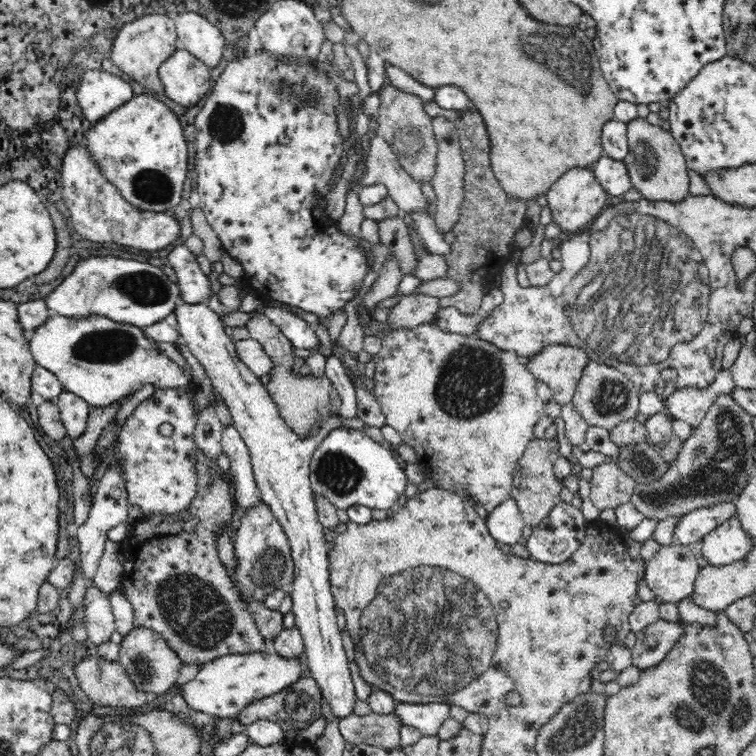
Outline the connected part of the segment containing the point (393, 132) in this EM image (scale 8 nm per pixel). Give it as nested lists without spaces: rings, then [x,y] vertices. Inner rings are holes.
[[[388,84],[380,88],[380,108],[378,108],[378,128],[380,136],[394,148],[394,154],[398,156],[402,168],[410,178],[414,178],[418,184],[432,182],[436,174],[436,160],[438,160],[438,140],[434,134],[432,120],[422,106],[422,98],[416,94],[408,94],[398,90],[396,86]]]

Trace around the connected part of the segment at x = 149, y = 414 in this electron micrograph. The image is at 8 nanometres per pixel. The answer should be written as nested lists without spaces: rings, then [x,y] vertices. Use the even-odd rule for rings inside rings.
[[[162,388],[152,398],[138,404],[138,408],[120,426],[114,460],[122,464],[124,486],[130,506],[142,508],[144,518],[150,514],[176,514],[190,506],[198,494],[198,474],[194,466],[196,442],[194,428],[198,426],[198,412],[192,406],[194,394],[186,388]],[[172,424],[172,436],[162,436],[160,426]]]

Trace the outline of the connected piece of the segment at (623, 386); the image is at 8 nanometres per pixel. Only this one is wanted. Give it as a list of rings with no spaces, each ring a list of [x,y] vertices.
[[[590,358],[576,384],[572,406],[576,412],[582,414],[588,426],[602,426],[606,430],[614,430],[620,422],[636,418],[636,414],[640,412],[640,396],[642,394],[638,394],[638,390],[626,374],[618,372],[616,368],[606,368],[604,364],[598,364],[594,358]]]

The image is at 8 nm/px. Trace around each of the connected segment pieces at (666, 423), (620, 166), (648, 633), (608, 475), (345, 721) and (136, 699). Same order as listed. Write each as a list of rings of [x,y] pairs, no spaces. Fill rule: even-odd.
[[[668,412],[654,414],[646,420],[646,444],[652,448],[660,448],[668,464],[672,464],[682,452],[684,442],[680,442],[680,438],[674,434],[672,416]]]
[[[604,154],[594,166],[592,166],[594,178],[596,182],[600,182],[600,186],[604,188],[604,192],[612,198],[616,196],[624,196],[628,194],[634,186],[628,174],[628,168],[624,162],[620,160],[612,160],[608,158],[608,154]]]
[[[658,620],[636,634],[636,646],[632,648],[632,662],[638,670],[650,670],[654,666],[660,666],[662,660],[668,656],[668,652],[680,642],[684,634],[686,622],[668,622]]]
[[[604,462],[592,472],[594,474],[590,480],[590,500],[600,512],[616,510],[618,506],[628,504],[632,500],[634,488],[638,484],[634,478],[624,474],[616,466],[616,462]]]
[[[352,714],[352,716],[340,718],[338,726],[344,740],[354,746],[370,744],[386,750],[396,750],[402,744],[402,736],[400,736],[402,724],[394,714],[388,714],[388,716],[378,716],[378,714],[354,716]]]
[[[86,656],[76,664],[74,676],[96,706],[142,708],[148,702],[146,692],[136,690],[120,662],[110,662],[100,656]]]

